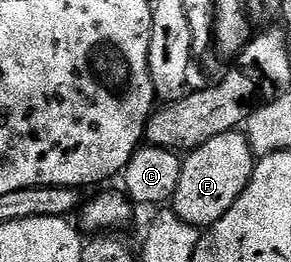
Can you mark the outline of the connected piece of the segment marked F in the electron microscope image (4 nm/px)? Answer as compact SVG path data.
M242 130L221 133L205 141L183 159L181 181L177 181L173 200L173 210L177 217L198 229L206 229L221 221L233 201L241 197L245 185L249 185L256 162L257 156L251 151Z

